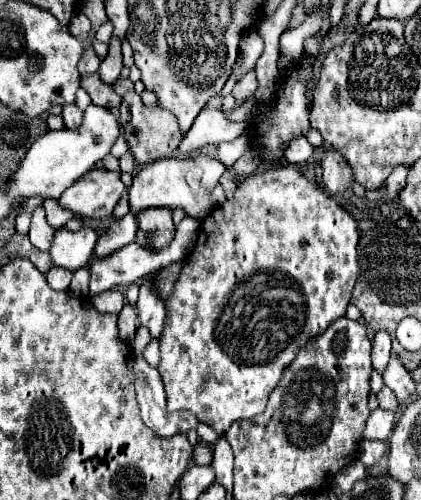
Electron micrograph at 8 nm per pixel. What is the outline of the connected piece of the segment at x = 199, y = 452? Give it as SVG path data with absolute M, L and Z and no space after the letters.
M198 443L196 447L194 447L194 463L196 465L208 465L210 461L212 461L212 453L210 453L210 449L208 449L208 445L202 445L202 443Z

